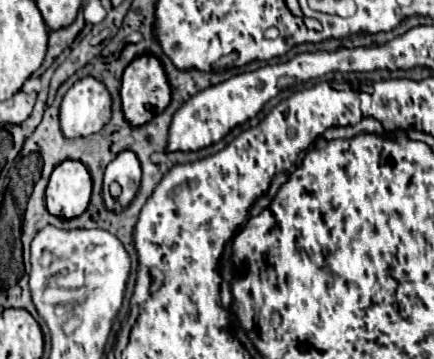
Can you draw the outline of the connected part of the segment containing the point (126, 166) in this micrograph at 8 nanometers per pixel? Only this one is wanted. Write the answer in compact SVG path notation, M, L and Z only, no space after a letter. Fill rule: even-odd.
M131 150L119 152L117 158L111 160L105 170L105 182L103 182L105 206L109 206L109 210L123 210L125 206L129 206L129 202L135 198L139 190L139 182L141 182L141 166L135 152ZM113 182L119 182L121 186L119 198L113 198L109 194L109 186Z

